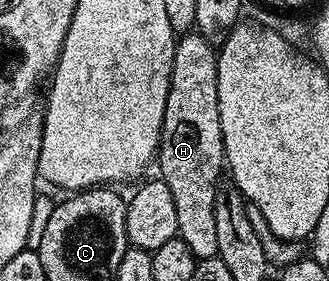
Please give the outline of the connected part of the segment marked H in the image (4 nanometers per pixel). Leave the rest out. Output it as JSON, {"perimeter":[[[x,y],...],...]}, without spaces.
{"perimeter":[[[198,31],[184,33],[176,40],[157,154],[157,166],[163,172],[161,179],[173,191],[177,207],[177,235],[199,261],[219,255],[215,200],[221,184],[219,176],[225,173],[225,158],[217,99],[218,62],[213,41]]]}

